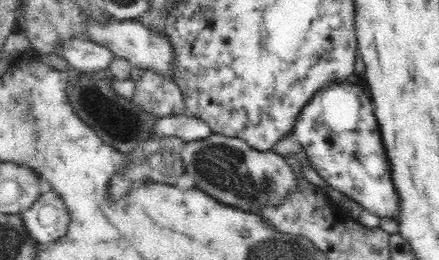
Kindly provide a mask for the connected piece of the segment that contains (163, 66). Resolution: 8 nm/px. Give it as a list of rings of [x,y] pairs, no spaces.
[[[91,18],[91,34],[87,38],[93,42],[104,44],[111,52],[119,58],[129,61],[133,67],[141,69],[151,69],[155,73],[161,73],[163,77],[174,80],[174,70],[177,69],[177,62],[174,62],[174,46],[171,46],[170,39],[165,32],[159,33],[145,27],[143,22],[135,19],[115,19],[107,24],[98,22],[96,18]]]

